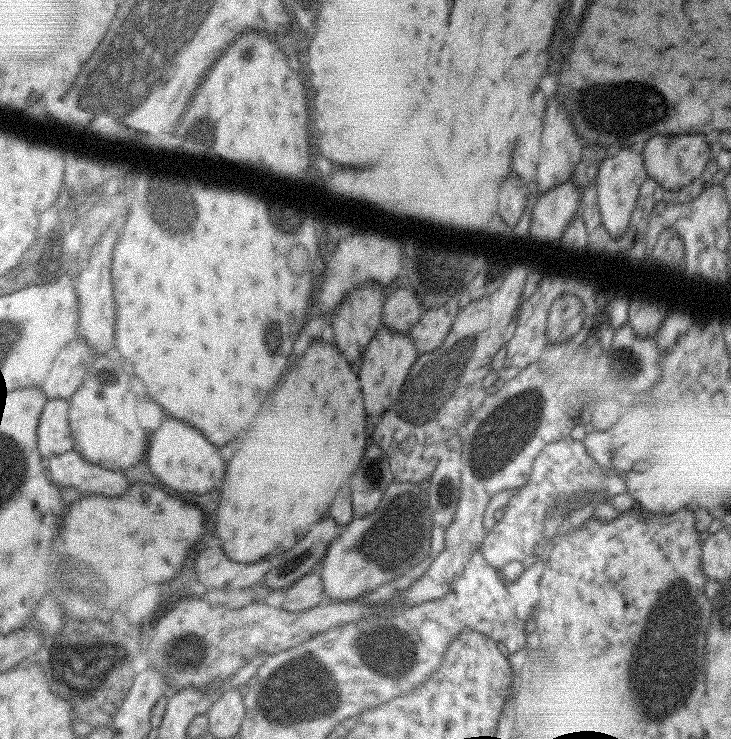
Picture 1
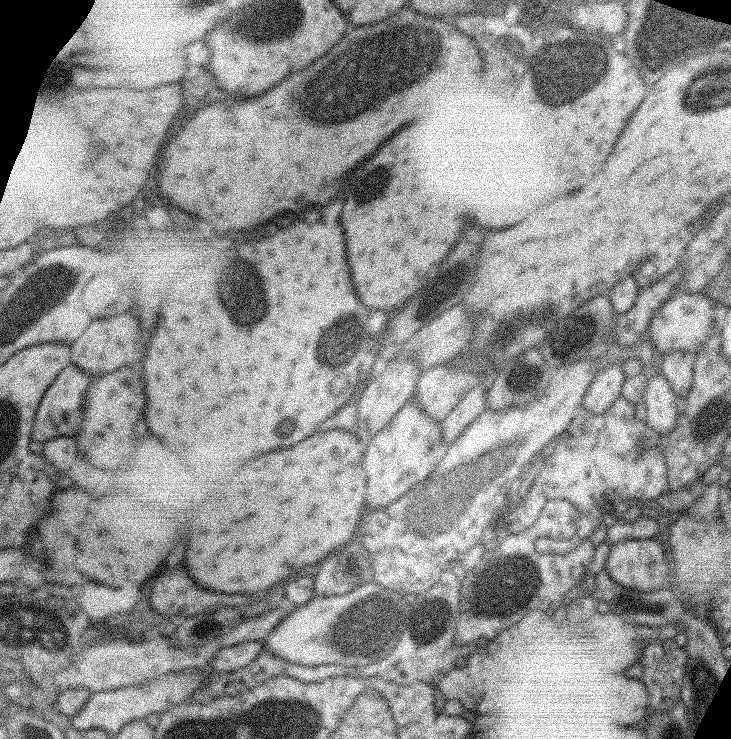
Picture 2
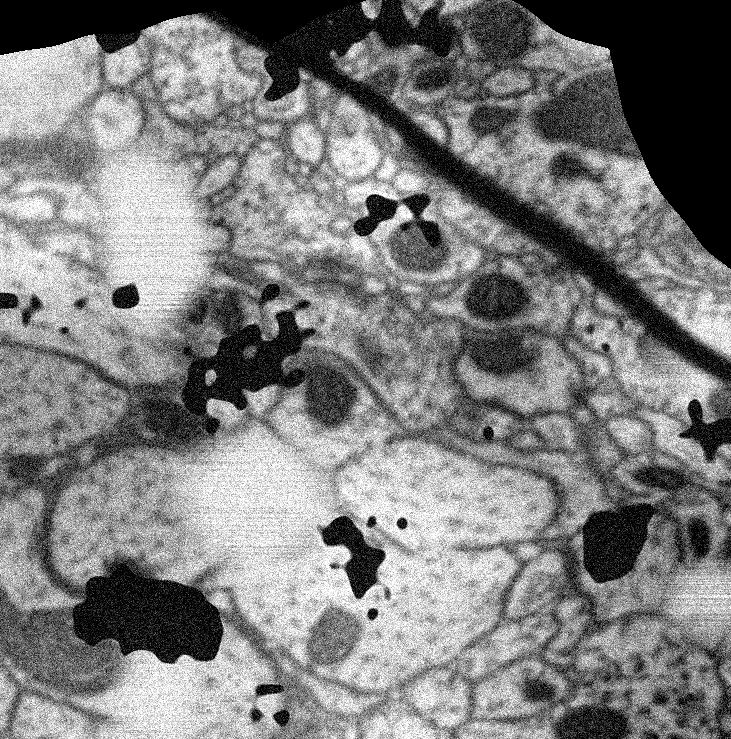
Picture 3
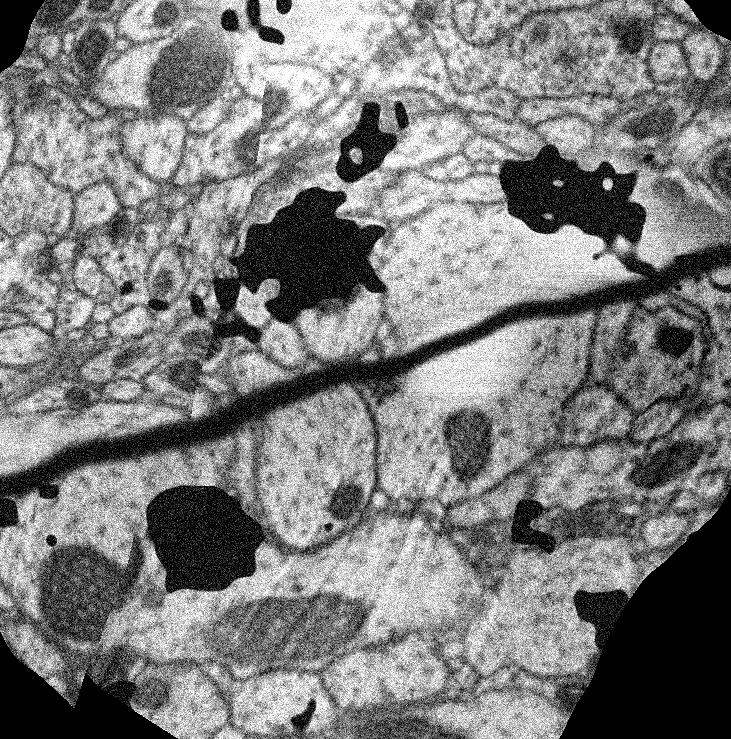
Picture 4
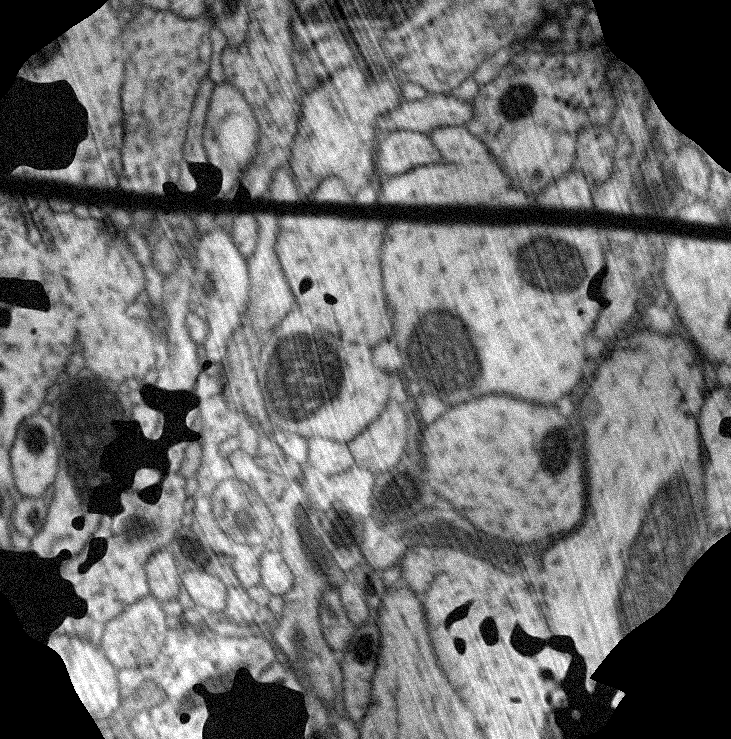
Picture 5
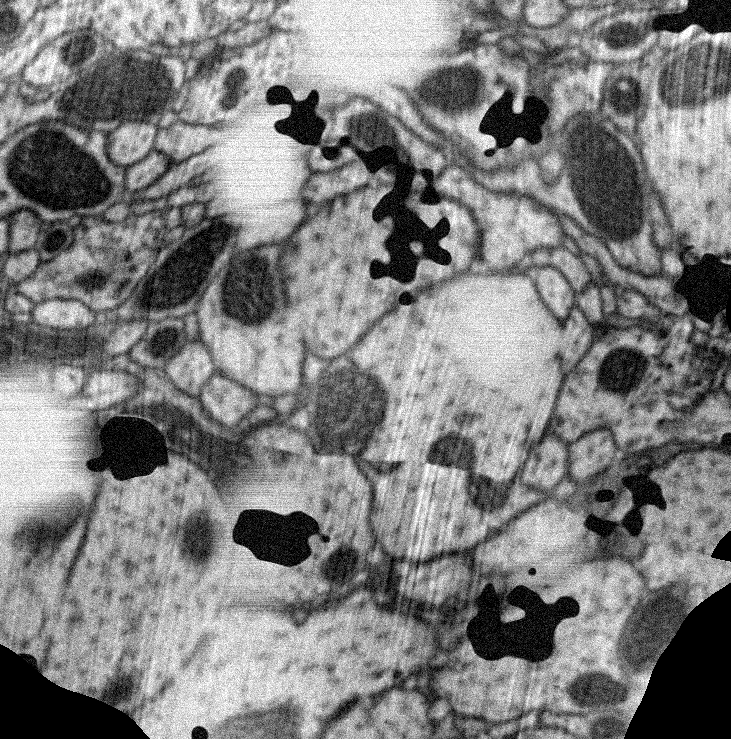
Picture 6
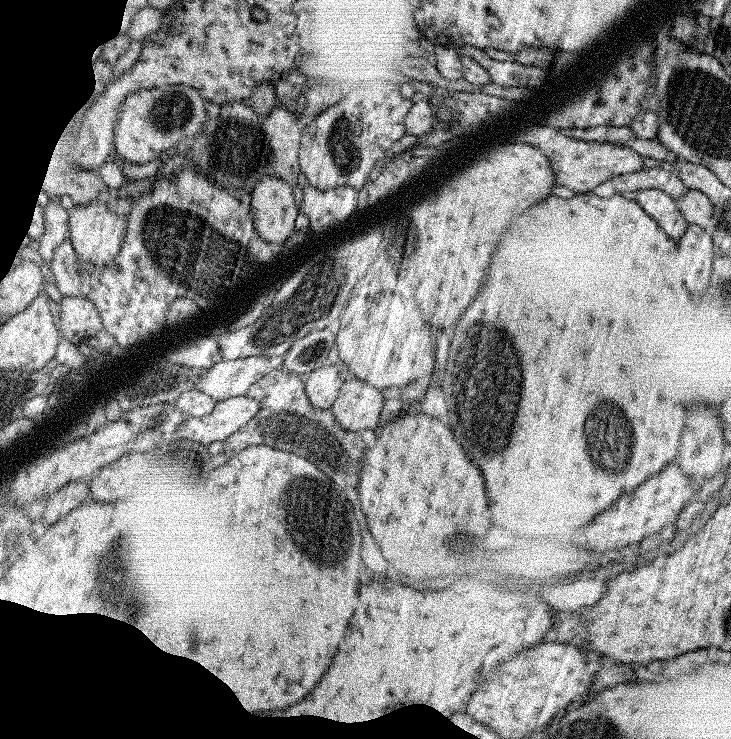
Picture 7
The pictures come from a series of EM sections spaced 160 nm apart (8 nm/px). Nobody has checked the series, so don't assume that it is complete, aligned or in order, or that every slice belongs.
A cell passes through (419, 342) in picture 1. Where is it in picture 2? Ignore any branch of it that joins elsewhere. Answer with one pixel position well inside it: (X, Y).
(475, 401)

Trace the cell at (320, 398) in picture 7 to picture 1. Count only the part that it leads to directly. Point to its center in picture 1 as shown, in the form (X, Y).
(401, 310)

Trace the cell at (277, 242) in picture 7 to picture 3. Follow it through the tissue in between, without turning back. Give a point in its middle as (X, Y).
(351, 148)

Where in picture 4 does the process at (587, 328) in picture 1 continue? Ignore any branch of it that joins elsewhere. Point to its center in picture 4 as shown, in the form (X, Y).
(203, 227)

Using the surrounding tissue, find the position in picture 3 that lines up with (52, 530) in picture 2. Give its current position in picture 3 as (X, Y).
(652, 622)

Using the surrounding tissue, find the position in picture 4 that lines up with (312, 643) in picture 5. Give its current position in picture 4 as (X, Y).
(62, 362)

